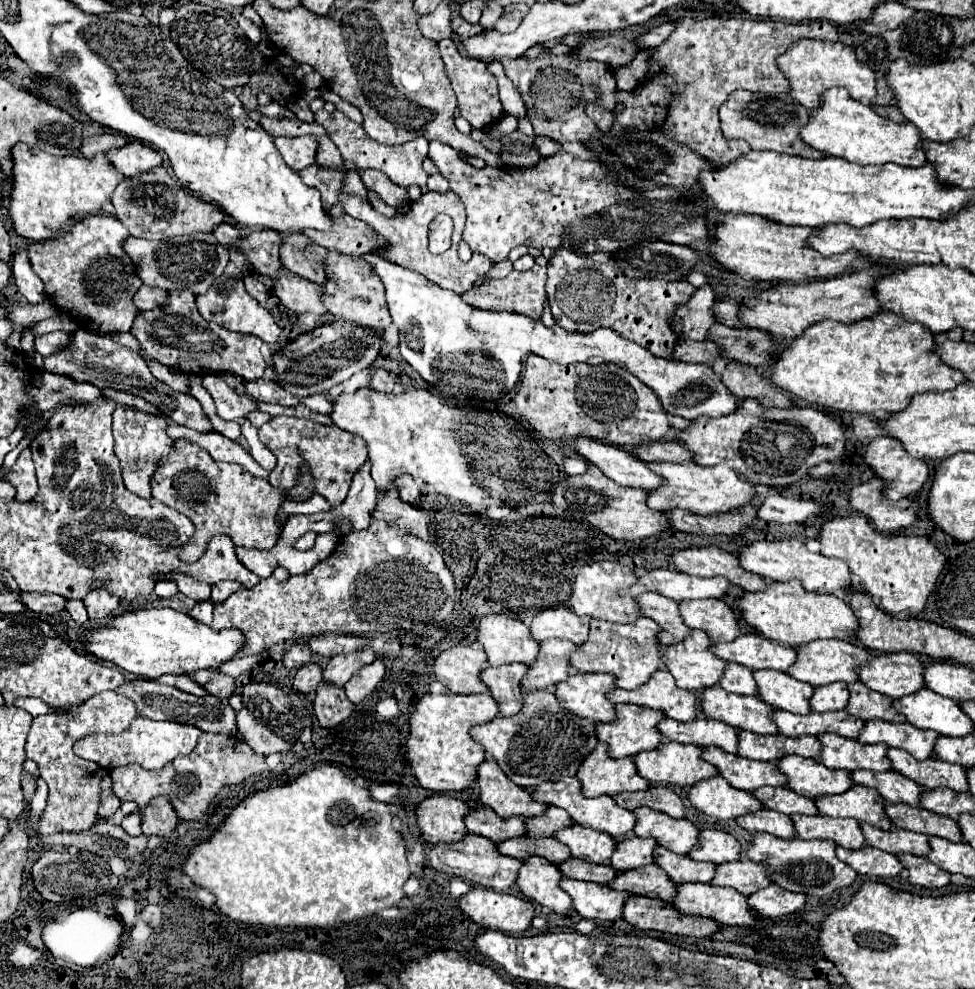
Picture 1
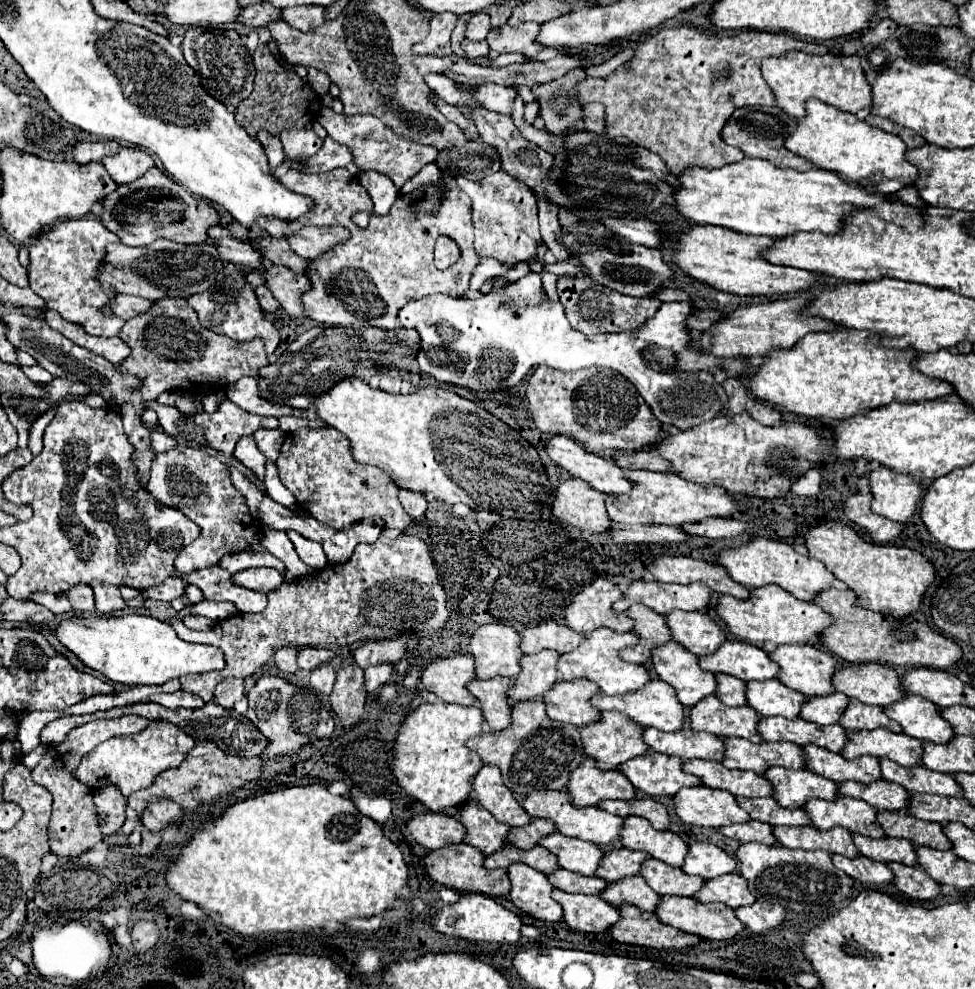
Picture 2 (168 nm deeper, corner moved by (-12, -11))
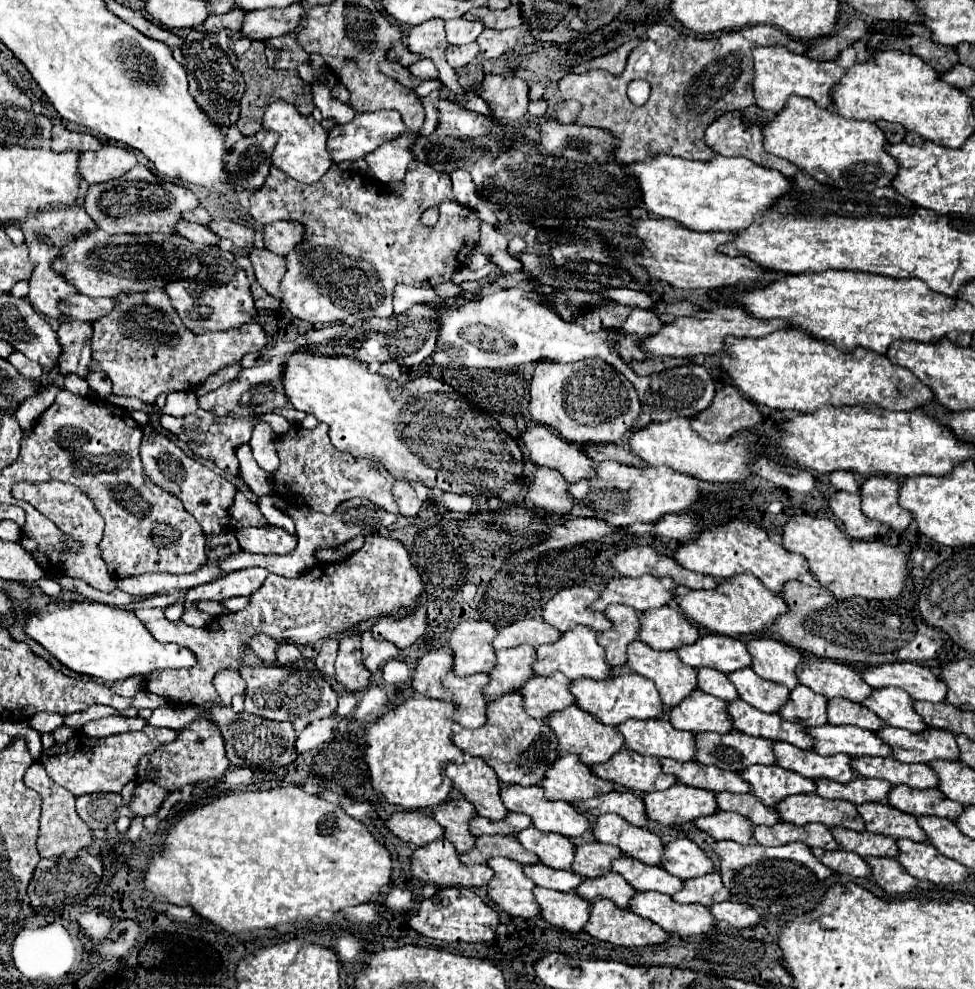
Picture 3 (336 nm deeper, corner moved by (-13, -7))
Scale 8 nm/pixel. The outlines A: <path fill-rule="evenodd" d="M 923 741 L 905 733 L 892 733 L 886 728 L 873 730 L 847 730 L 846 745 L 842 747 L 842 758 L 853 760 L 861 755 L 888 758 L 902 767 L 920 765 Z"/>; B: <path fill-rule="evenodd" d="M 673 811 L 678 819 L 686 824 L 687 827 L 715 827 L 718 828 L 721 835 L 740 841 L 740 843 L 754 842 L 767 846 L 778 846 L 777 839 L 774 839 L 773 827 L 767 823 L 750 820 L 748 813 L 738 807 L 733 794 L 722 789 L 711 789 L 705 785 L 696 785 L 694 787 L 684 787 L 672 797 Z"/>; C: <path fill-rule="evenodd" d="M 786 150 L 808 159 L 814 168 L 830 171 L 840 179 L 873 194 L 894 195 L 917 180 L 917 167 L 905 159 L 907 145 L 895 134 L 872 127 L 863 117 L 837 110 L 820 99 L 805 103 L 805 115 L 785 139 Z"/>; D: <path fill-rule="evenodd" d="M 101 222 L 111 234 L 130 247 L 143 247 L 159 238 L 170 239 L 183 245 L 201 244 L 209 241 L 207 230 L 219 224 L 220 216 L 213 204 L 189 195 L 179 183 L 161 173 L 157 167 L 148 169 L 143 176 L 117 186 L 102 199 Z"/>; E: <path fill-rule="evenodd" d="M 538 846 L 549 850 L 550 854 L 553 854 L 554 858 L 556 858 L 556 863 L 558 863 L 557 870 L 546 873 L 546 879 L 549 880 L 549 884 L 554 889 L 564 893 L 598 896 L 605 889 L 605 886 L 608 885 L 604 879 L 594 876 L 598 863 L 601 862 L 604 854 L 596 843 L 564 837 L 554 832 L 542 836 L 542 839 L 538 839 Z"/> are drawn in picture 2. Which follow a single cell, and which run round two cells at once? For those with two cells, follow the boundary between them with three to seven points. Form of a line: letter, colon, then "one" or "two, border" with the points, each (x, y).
A: one
B: two, border (749, 820), (733, 824), (717, 827)
C: one
D: one
E: two, border (558, 868), (565, 868), (573, 872), (593, 876)

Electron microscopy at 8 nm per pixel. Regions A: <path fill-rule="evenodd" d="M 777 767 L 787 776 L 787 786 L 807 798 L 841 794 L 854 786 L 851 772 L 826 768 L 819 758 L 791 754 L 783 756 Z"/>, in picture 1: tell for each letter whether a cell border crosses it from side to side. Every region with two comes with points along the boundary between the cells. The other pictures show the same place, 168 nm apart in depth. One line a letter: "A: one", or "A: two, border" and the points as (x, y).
A: one

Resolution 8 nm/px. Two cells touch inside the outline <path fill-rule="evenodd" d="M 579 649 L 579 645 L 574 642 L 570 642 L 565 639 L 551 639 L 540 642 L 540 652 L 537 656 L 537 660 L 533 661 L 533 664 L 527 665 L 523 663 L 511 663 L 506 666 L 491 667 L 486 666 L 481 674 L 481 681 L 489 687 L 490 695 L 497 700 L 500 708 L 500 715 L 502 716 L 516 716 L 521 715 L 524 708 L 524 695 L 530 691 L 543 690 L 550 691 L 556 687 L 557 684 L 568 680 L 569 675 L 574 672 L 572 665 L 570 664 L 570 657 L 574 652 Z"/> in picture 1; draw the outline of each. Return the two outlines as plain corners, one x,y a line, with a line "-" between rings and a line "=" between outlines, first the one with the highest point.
551,639
540,642
540,652
537,660
529,665
528,675
525,675
521,680
521,687
525,693
530,691
543,690
550,691
556,687
557,684
568,680
569,675
574,672
570,664
570,657
579,649
579,645
565,639
=
523,663
484,668
481,681
489,687
490,695
499,703
500,715
521,715
525,695
521,680
528,675
528,671
529,665

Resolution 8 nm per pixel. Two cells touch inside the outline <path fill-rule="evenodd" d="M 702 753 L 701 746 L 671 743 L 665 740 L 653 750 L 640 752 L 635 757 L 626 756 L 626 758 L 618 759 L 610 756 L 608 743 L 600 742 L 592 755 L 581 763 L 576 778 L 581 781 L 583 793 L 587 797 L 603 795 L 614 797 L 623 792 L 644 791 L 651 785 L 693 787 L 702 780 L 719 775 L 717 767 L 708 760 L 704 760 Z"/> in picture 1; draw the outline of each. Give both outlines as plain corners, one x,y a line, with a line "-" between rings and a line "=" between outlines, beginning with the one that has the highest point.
664,741
657,748
646,752
640,752
635,756
635,764
640,776
647,778
652,785
670,785
693,787
702,780
707,780
712,776
718,776
717,767
704,760
701,746
671,743
=
600,742
592,755
581,763
576,778
581,781
587,797
614,797
623,792
644,791
652,785
647,778
640,776
633,756
611,757
606,742

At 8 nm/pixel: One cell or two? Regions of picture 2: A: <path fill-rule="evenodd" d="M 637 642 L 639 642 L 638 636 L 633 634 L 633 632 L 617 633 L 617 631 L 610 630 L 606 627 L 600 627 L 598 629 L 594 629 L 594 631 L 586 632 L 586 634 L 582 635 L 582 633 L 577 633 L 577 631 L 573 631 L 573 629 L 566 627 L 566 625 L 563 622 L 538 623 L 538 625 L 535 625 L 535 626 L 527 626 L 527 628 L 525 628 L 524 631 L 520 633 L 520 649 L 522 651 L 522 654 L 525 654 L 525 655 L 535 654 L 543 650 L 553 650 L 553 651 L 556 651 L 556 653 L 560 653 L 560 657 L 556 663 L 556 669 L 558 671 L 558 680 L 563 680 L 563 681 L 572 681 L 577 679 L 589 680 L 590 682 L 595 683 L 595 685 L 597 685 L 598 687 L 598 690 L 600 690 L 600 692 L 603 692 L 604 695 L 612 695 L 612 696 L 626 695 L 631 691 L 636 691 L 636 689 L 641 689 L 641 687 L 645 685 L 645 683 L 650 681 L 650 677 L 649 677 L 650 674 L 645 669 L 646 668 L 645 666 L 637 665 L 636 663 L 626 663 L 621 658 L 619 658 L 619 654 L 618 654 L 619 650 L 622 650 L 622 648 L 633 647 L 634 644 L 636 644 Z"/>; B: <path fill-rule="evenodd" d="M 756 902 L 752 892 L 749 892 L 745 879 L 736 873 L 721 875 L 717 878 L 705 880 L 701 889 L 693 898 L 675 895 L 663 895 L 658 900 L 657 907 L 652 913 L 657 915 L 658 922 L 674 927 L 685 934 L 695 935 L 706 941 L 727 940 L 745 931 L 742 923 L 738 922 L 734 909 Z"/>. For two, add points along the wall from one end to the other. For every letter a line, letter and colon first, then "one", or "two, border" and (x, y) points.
A: two, border (583, 635), (581, 641), (575, 647), (560, 654)
B: two, border (691, 898), (701, 902), (723, 902), (733, 910)

